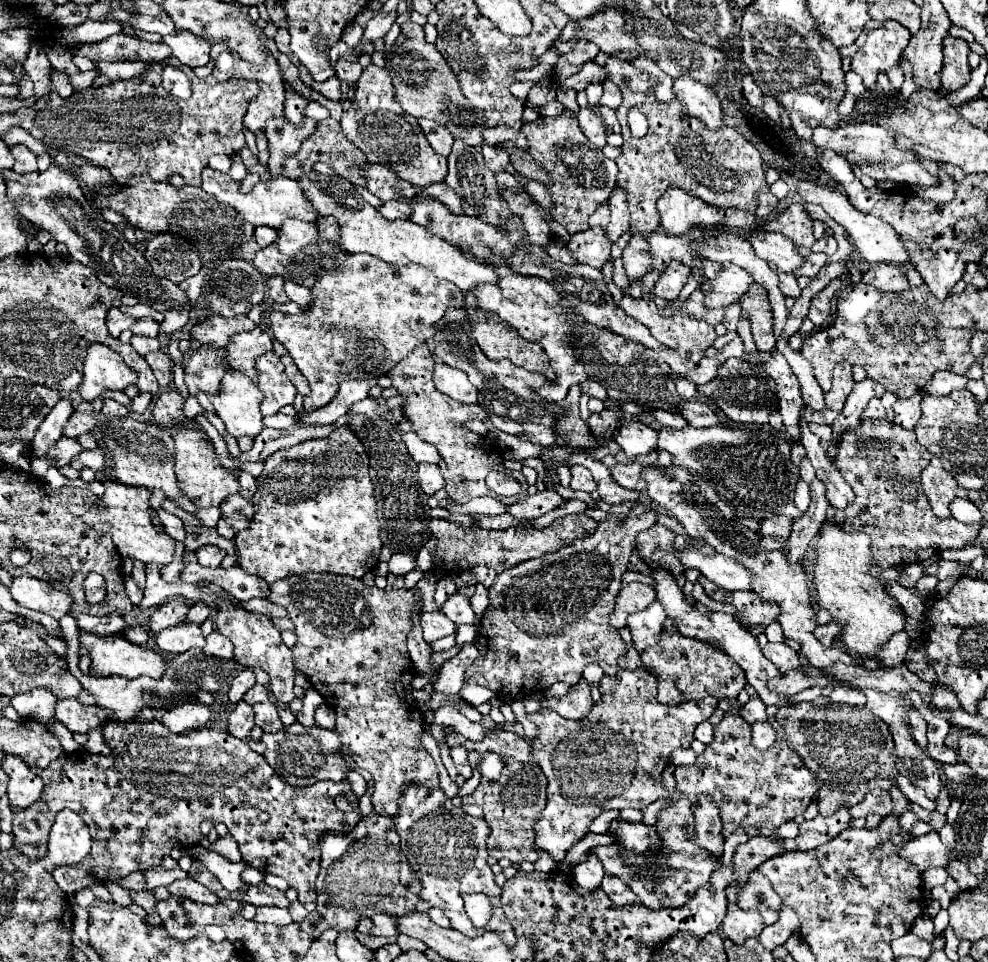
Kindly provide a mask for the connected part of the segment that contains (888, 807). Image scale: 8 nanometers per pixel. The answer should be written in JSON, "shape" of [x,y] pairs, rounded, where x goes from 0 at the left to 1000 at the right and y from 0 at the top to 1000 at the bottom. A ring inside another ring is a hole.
{"shape":[[[890,819],[882,821],[873,834],[865,836],[859,840],[859,846],[861,850],[878,850],[880,846],[890,846],[890,848],[900,848],[904,842],[904,836],[902,836],[902,827]]]}

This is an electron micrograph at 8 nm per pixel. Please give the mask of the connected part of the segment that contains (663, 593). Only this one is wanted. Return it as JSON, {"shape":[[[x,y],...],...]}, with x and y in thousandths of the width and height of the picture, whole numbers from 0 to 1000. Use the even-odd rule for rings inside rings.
{"shape":[[[663,590],[663,593],[659,595],[659,601],[661,601],[661,605],[663,605],[663,609],[661,609],[661,613],[663,613],[663,624],[667,624],[667,626],[671,628],[671,632],[673,632],[673,636],[675,636],[675,642],[681,644],[681,651],[683,651],[691,661],[699,661],[699,663],[718,667],[718,669],[722,669],[722,672],[728,672],[736,682],[740,682],[742,686],[746,686],[746,690],[754,696],[758,711],[766,717],[766,721],[770,723],[770,728],[772,728],[776,734],[780,734],[780,732],[784,732],[784,734],[801,734],[801,732],[795,728],[795,726],[797,726],[795,721],[784,721],[784,719],[776,717],[776,707],[778,707],[778,705],[786,705],[786,703],[788,703],[788,696],[786,696],[786,692],[784,692],[780,686],[776,686],[776,684],[772,682],[772,678],[770,678],[770,674],[768,674],[768,669],[766,669],[766,663],[760,661],[756,655],[752,655],[750,649],[746,649],[746,644],[744,644],[740,638],[734,638],[734,636],[710,638],[710,636],[705,634],[705,630],[693,622],[693,615],[691,615],[689,609],[685,609],[683,601],[681,601],[675,593],[671,593],[671,590]]]}

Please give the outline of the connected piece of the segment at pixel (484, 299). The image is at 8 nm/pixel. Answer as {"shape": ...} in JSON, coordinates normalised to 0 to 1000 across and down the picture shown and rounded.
{"shape":[[[499,277],[499,281],[505,287],[503,295],[485,295],[483,299],[479,299],[479,304],[469,304],[469,306],[479,306],[483,310],[483,320],[505,326],[507,333],[523,341],[529,351],[544,353],[552,362],[552,368],[556,370],[556,376],[564,390],[563,396],[554,397],[541,403],[541,407],[548,410],[548,414],[552,416],[569,417],[580,399],[588,399],[594,395],[592,380],[580,370],[582,360],[580,360],[580,347],[578,347],[578,343],[588,339],[592,333],[586,326],[582,326],[578,320],[572,320],[566,316],[566,306],[554,291],[541,289],[541,287],[527,287],[511,277],[509,279]]]}

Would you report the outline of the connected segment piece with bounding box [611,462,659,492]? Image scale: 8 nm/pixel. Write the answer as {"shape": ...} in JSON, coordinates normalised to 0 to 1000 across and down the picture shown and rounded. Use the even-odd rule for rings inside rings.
{"shape":[[[639,480],[635,484],[633,482],[622,482],[618,486],[618,495],[631,507],[639,507],[639,509],[645,509],[645,511],[653,511],[651,491],[657,489],[659,484],[667,484],[667,482],[647,482],[647,480]]]}

